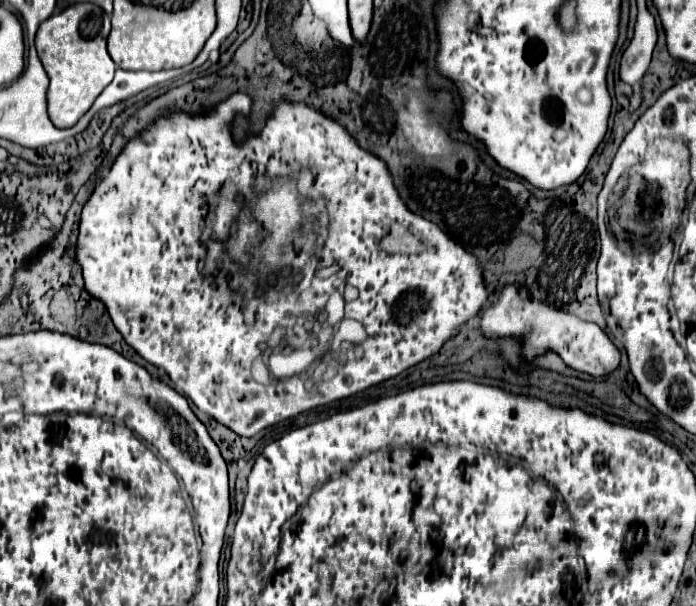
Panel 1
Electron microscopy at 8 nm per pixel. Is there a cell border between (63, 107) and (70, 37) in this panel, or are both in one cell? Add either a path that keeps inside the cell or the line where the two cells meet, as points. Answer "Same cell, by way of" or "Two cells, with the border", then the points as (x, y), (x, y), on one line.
Same cell, by way of (77, 90)

